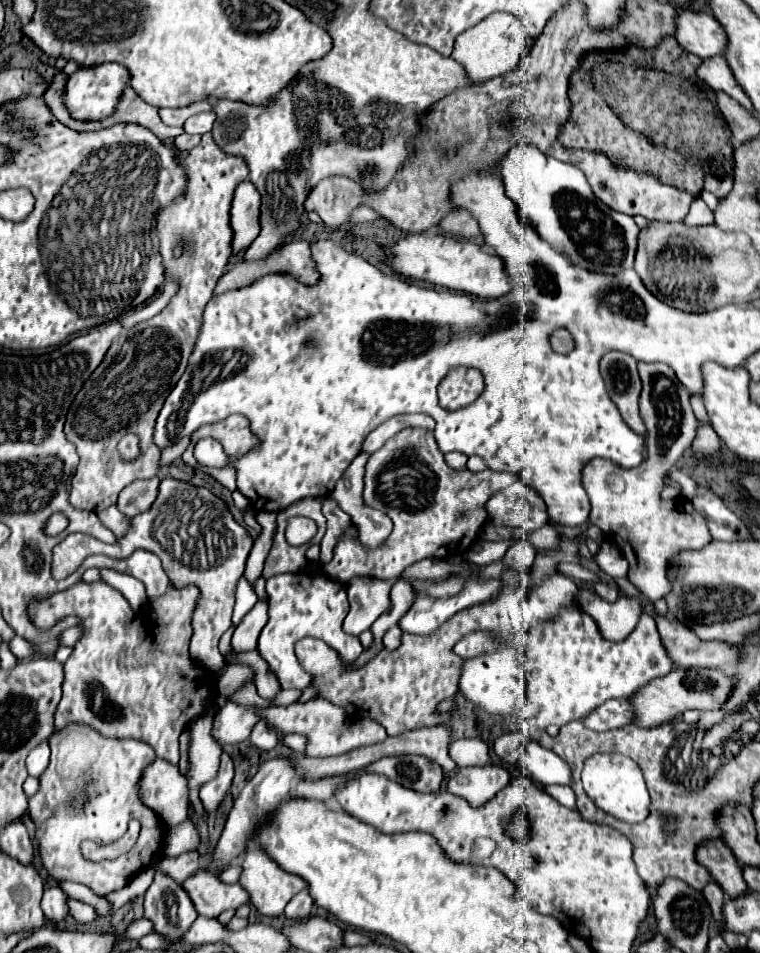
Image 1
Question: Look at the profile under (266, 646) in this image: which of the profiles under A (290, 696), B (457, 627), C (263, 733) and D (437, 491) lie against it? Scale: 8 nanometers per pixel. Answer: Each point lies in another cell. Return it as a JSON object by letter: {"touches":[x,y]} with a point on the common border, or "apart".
{"A":{"touches":[292,688]},"B":{"touches":[322,641]},"C":"apart","D":{"touches":[332,577]}}

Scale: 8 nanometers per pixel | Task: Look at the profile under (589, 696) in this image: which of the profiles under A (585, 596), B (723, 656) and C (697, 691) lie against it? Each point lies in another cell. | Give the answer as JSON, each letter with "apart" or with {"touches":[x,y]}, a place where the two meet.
{"A":{"touches":[598,627]},"B":{"touches":[662,643]},"C":{"touches":[648,681]}}

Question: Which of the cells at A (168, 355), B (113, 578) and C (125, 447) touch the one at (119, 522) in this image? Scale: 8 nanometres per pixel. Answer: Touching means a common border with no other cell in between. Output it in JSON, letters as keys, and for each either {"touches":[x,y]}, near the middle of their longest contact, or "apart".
{"A":{"touches":[106,507]},"B":"apart","C":"apart"}

